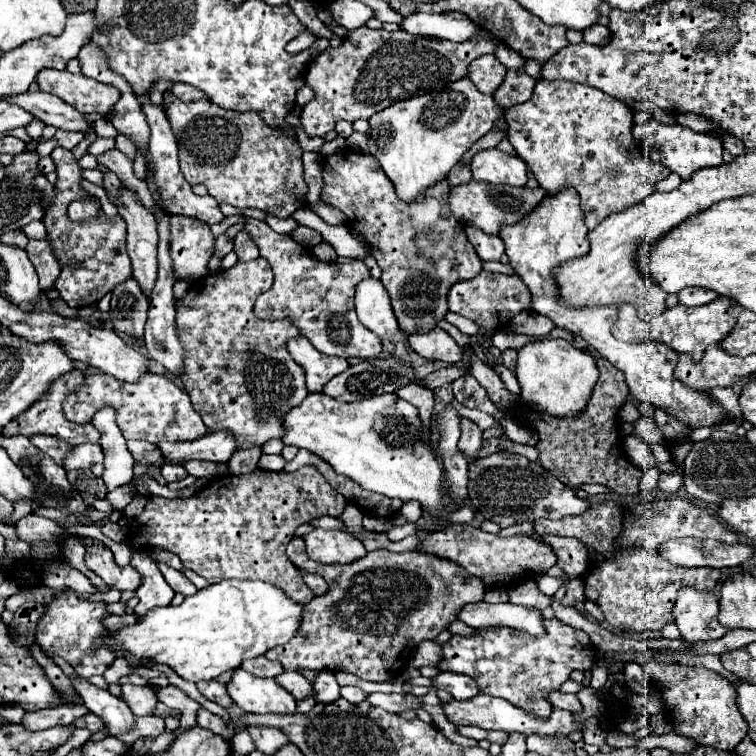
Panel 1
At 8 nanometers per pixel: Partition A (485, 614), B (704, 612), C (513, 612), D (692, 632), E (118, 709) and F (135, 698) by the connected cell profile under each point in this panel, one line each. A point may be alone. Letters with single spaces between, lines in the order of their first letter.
A C
B D
E
F

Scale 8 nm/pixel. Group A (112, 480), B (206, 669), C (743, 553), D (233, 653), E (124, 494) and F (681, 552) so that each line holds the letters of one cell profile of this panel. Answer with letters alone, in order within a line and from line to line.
A
B D
C F
E

